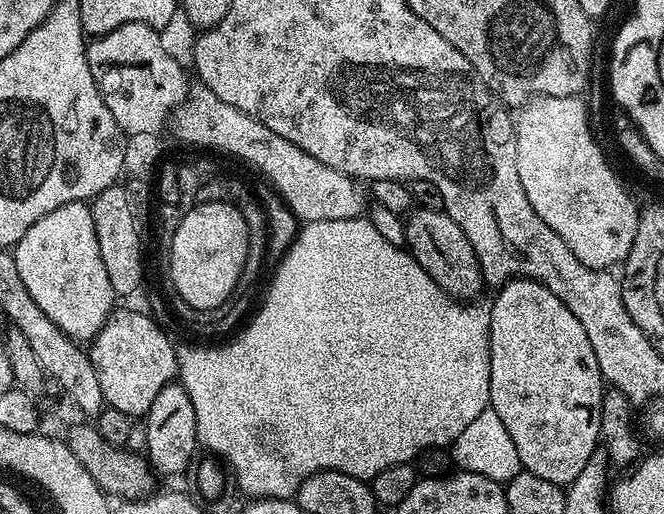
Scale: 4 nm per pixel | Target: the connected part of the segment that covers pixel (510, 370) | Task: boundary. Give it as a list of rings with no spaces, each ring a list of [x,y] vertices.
[[[517,278],[508,281],[499,289],[496,301],[490,304],[490,407],[502,418],[502,423],[506,425],[506,431],[510,433],[510,439],[514,441],[514,446],[518,450],[521,469],[530,474],[538,474],[538,478],[546,478],[546,482],[554,482],[561,486],[567,486],[582,474],[582,469],[586,467],[586,462],[598,451],[601,443],[600,423],[602,422],[602,402],[606,391],[606,381],[600,373],[598,358],[594,358],[594,346],[590,346],[590,338],[586,338],[586,330],[582,330],[582,322],[566,310],[562,298],[554,295],[546,285],[540,284],[536,280],[526,280]]]

